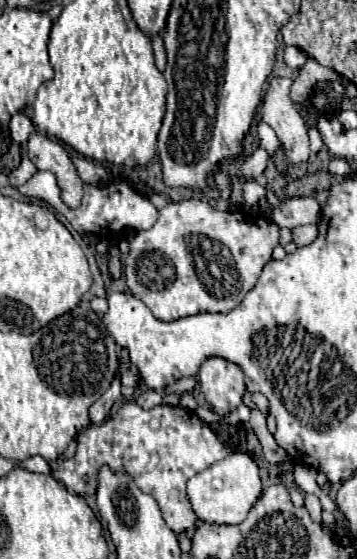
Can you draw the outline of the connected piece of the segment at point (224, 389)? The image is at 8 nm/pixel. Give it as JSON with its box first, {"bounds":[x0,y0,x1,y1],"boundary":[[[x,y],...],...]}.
{"bounds":[198,358,246,416],"boundary":[[[208,358],[202,364],[198,378],[204,398],[218,416],[226,416],[242,404],[246,392],[244,372],[236,364],[222,358]]]}

